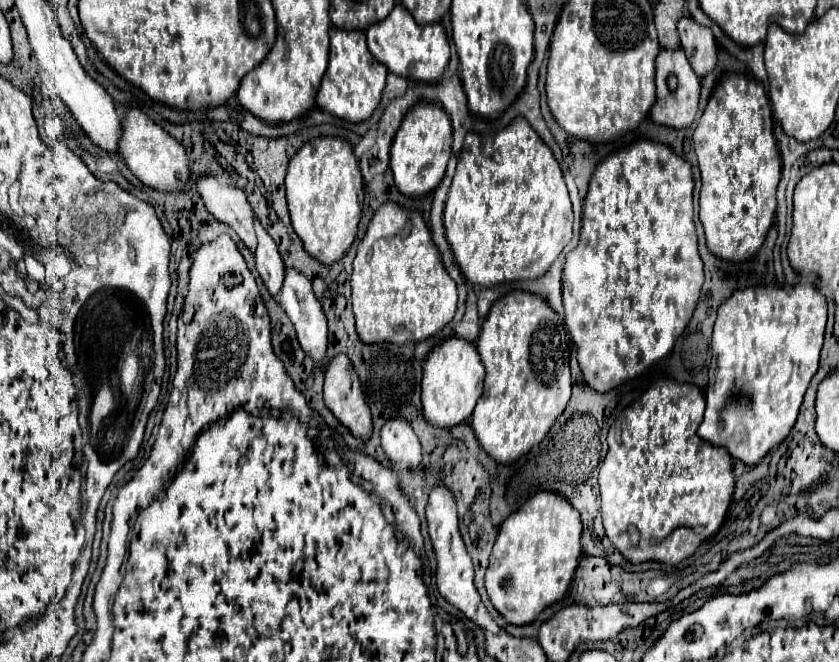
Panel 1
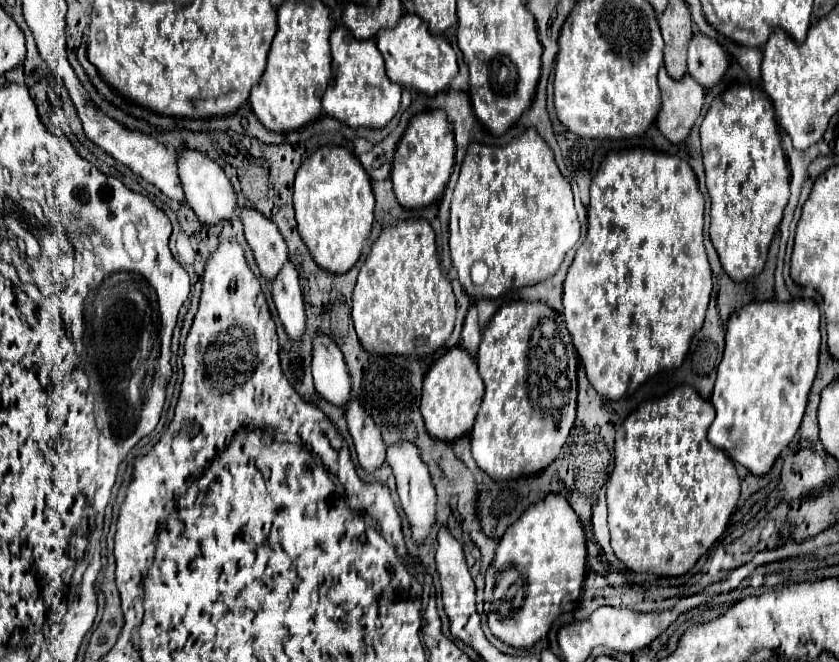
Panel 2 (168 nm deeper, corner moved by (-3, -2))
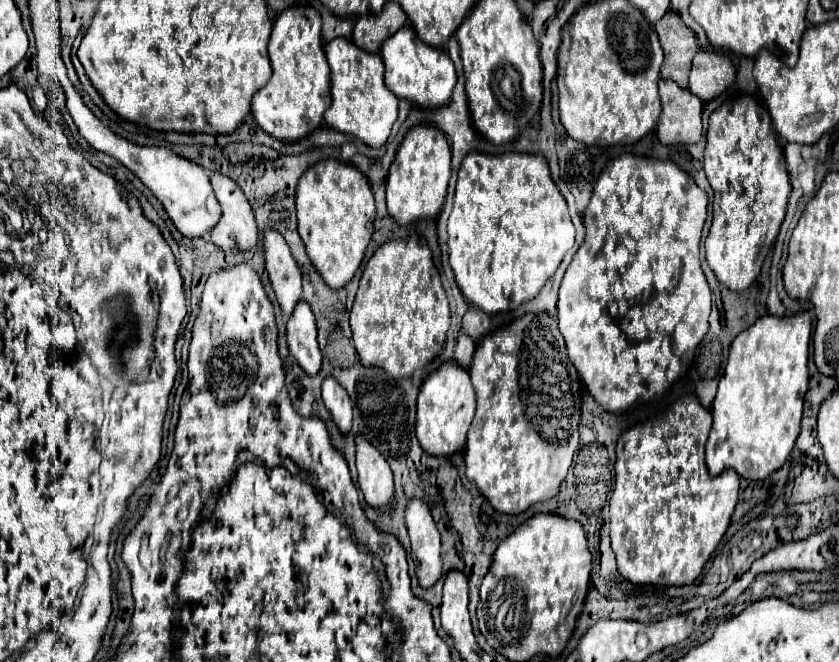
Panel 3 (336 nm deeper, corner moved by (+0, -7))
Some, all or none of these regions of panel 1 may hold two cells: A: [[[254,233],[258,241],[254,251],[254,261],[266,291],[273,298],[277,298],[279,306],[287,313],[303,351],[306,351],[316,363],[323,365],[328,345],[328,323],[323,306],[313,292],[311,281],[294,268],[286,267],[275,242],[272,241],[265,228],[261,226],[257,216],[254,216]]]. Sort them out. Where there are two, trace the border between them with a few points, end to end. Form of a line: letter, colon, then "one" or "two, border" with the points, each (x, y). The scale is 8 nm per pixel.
A: two, border (286, 267), (282, 282), (277, 297)

